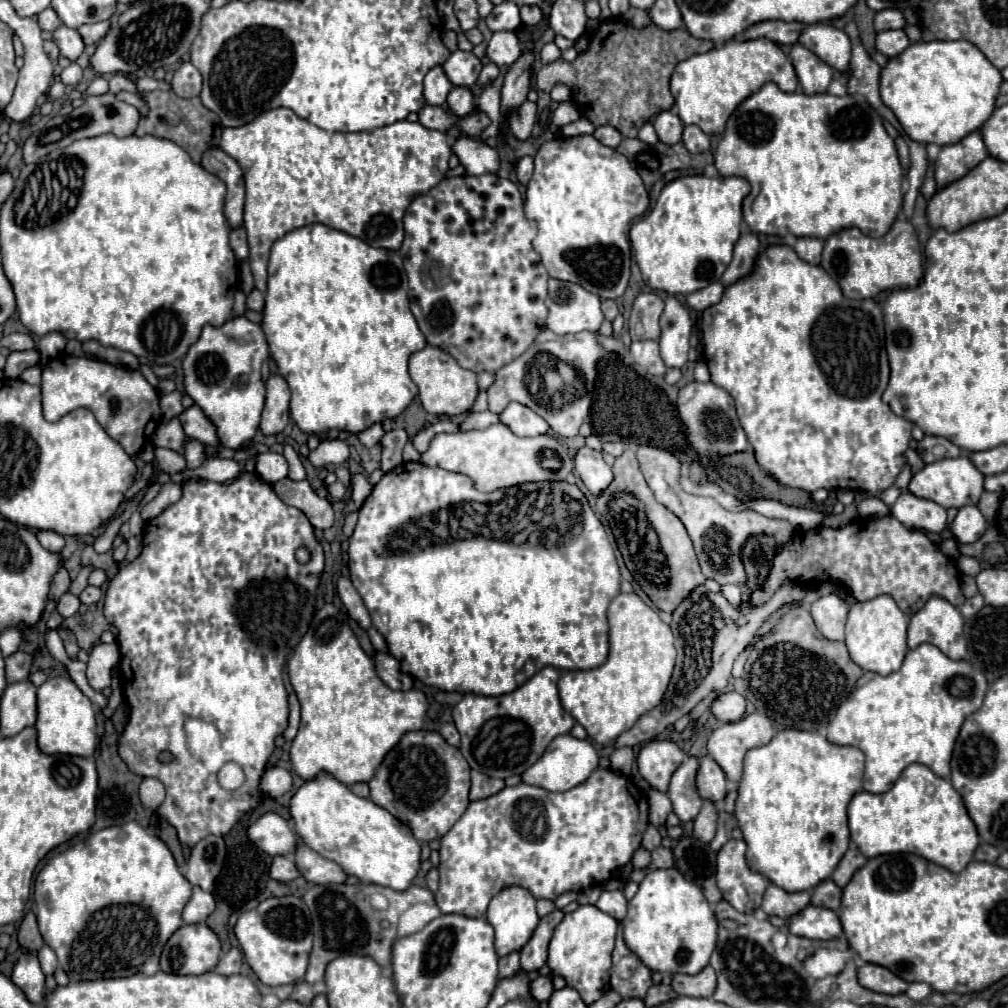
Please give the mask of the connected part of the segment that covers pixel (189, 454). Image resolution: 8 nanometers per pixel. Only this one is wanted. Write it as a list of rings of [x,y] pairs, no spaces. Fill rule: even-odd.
[[[189,440],[187,446],[185,446],[185,460],[187,460],[189,468],[199,466],[205,460],[205,456],[203,456],[203,444],[197,442],[197,440]]]

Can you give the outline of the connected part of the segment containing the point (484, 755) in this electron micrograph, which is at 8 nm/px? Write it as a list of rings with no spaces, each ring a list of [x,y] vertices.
[[[545,666],[515,692],[497,698],[465,694],[453,708],[453,722],[461,734],[461,754],[467,764],[477,772],[503,780],[535,764],[549,742],[559,734],[567,734],[575,724],[559,702],[557,680],[559,670]]]

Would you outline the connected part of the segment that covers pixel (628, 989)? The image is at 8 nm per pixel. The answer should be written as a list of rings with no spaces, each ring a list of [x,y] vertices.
[[[637,962],[629,978],[619,978],[617,974],[611,976],[611,988],[615,988],[623,998],[645,998],[645,992],[651,986],[653,986],[651,970],[641,962]]]

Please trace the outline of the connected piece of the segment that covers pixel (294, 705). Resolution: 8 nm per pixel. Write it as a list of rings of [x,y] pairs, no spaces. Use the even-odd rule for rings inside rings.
[[[295,693],[289,694],[289,718],[287,730],[285,730],[285,740],[293,740],[299,729],[299,701]]]

